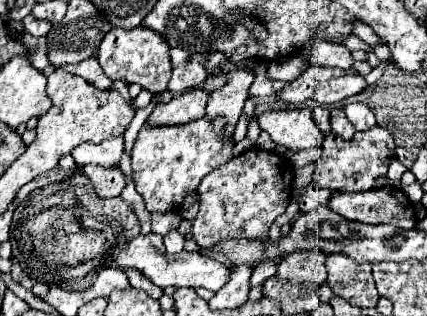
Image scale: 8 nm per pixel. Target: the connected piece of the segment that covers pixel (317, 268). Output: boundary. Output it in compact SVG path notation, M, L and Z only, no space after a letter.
M295 250L287 254L279 268L277 276L289 282L303 282L305 286L319 290L319 286L327 280L325 250Z

